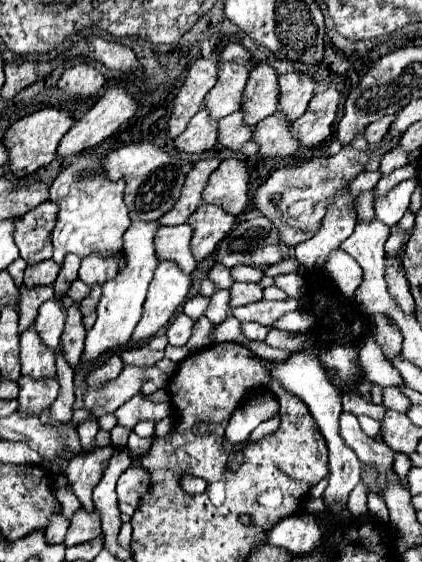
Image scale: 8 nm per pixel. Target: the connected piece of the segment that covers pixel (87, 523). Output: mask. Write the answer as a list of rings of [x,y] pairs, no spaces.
[[[80,508],[70,522],[70,528],[68,528],[68,534],[66,534],[66,546],[78,546],[78,544],[90,542],[90,540],[98,538],[100,532],[102,530],[100,530],[98,512],[88,514],[84,508]]]

